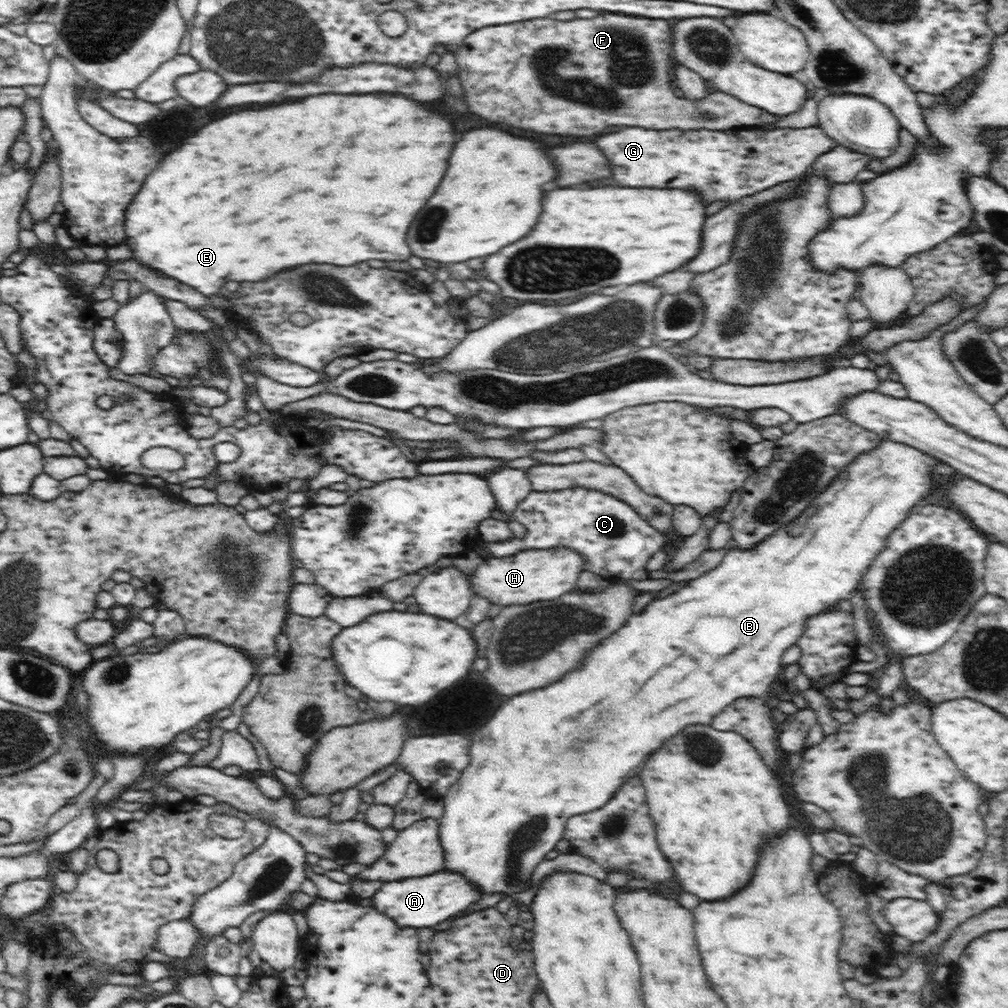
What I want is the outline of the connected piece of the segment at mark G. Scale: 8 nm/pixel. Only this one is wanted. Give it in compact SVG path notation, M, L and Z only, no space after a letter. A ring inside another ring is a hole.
M819 123L767 131L736 128L662 132L630 126L598 136L592 144L606 152L606 160L614 168L614 184L630 188L694 188L706 206L714 202L730 205L781 183L794 182L809 171L820 155L837 145Z

